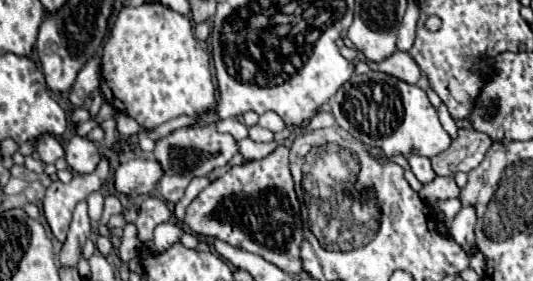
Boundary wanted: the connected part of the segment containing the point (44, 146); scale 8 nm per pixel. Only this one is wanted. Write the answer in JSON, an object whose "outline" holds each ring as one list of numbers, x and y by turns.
{"outline":[[45,134,43,138,39,138,37,152,39,152,41,160,43,160,43,162,47,162,47,164,53,164,57,158,65,156,63,146,59,144,59,140,57,140,57,138,51,138,51,134]]}

